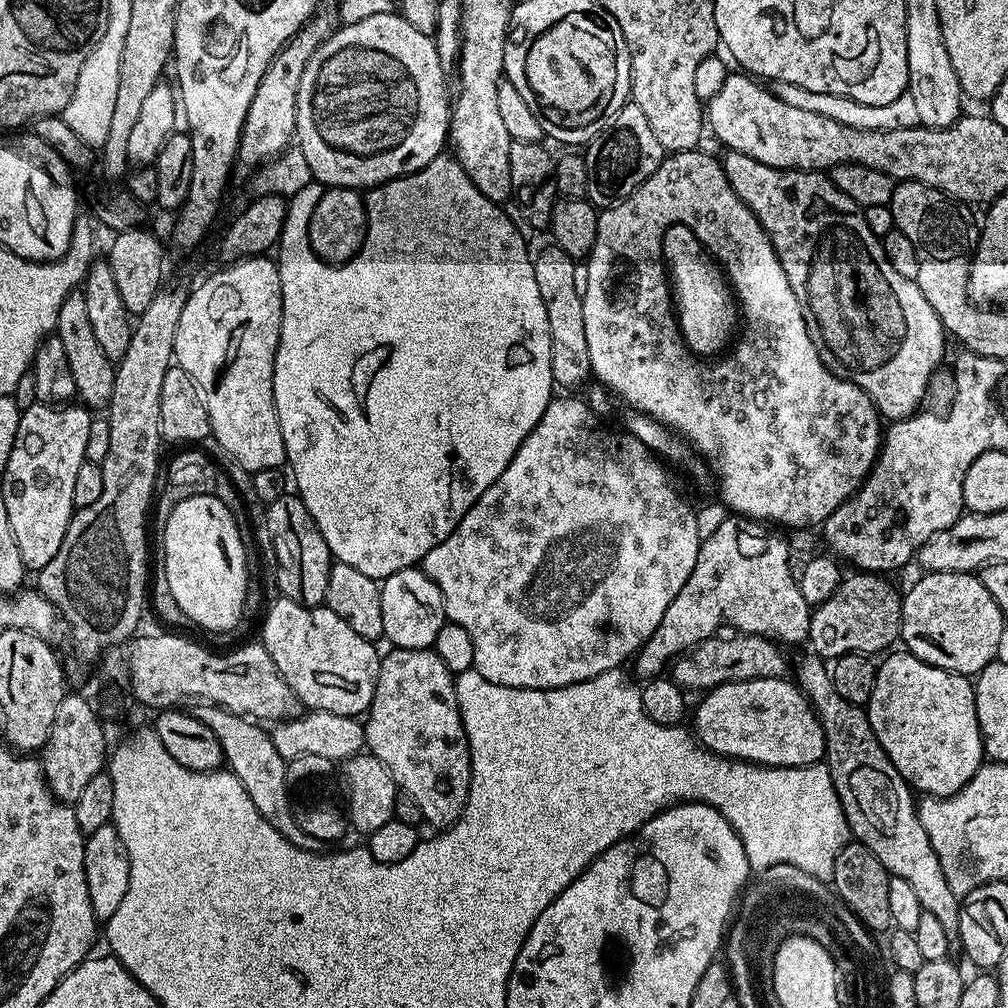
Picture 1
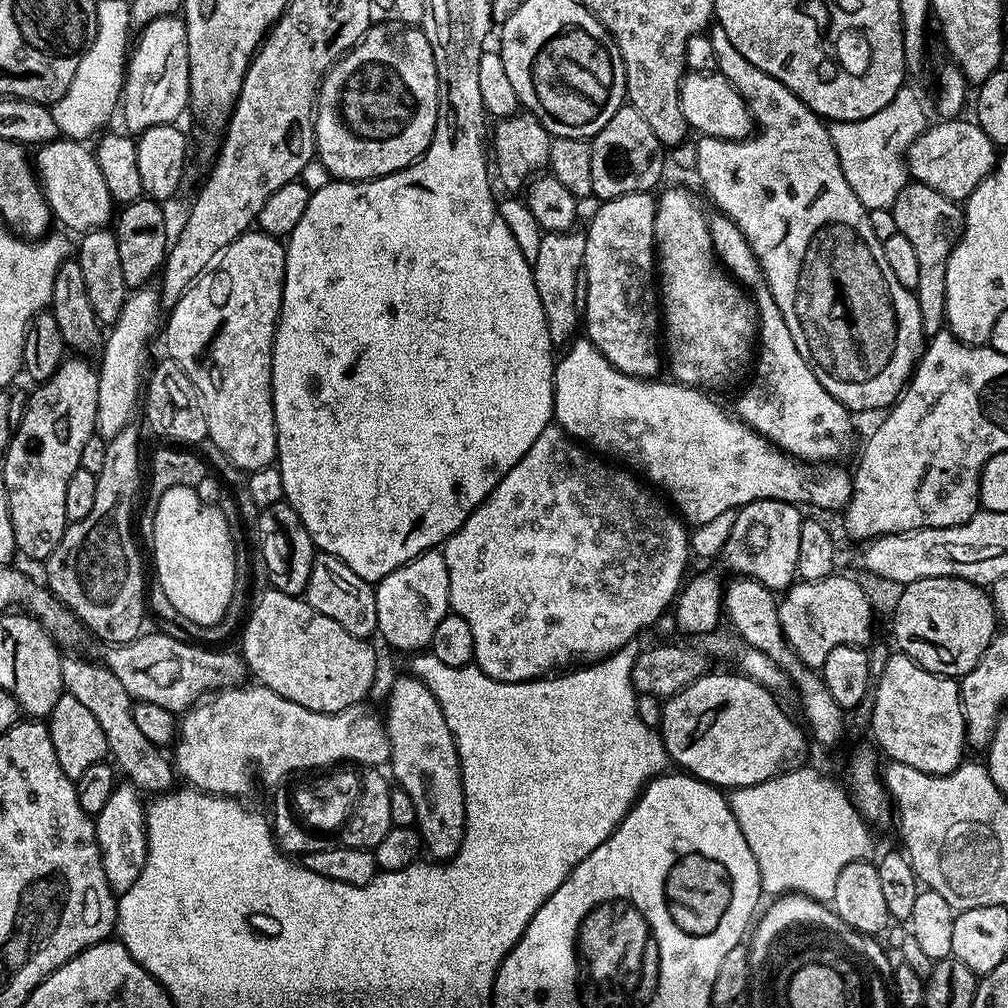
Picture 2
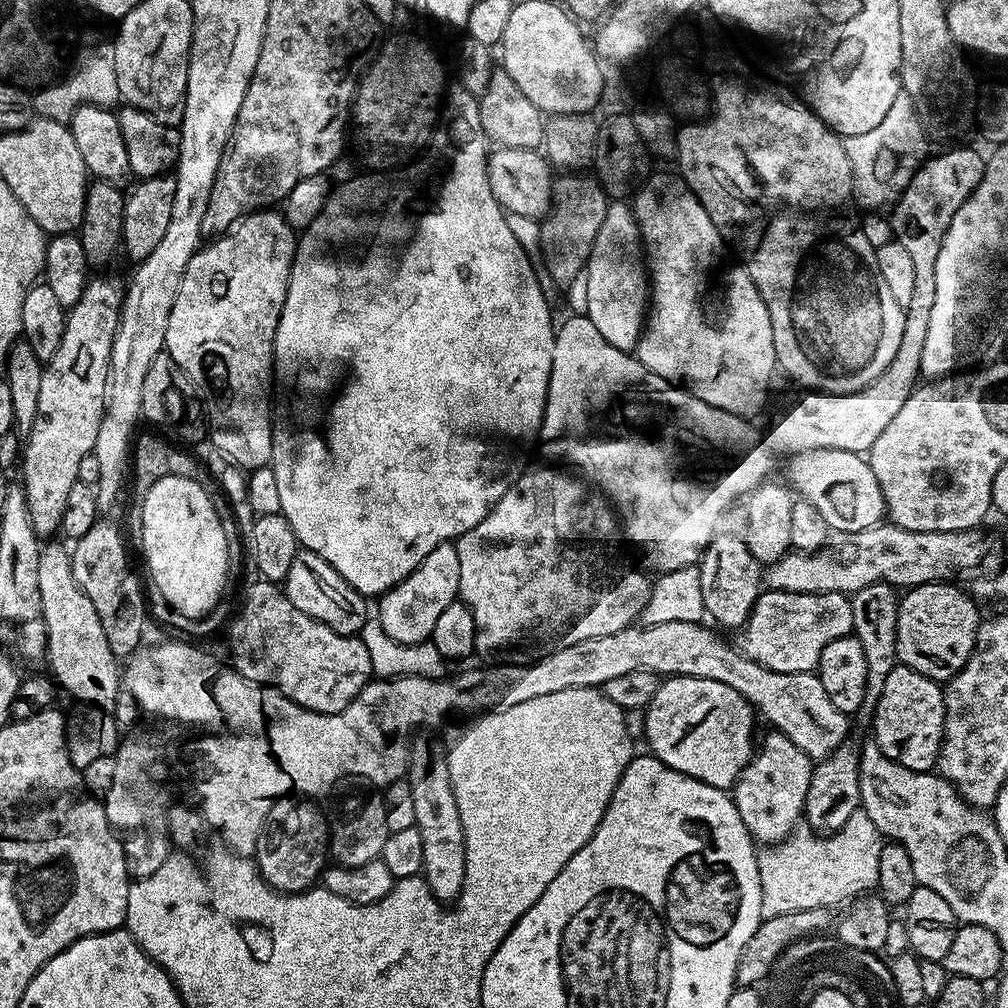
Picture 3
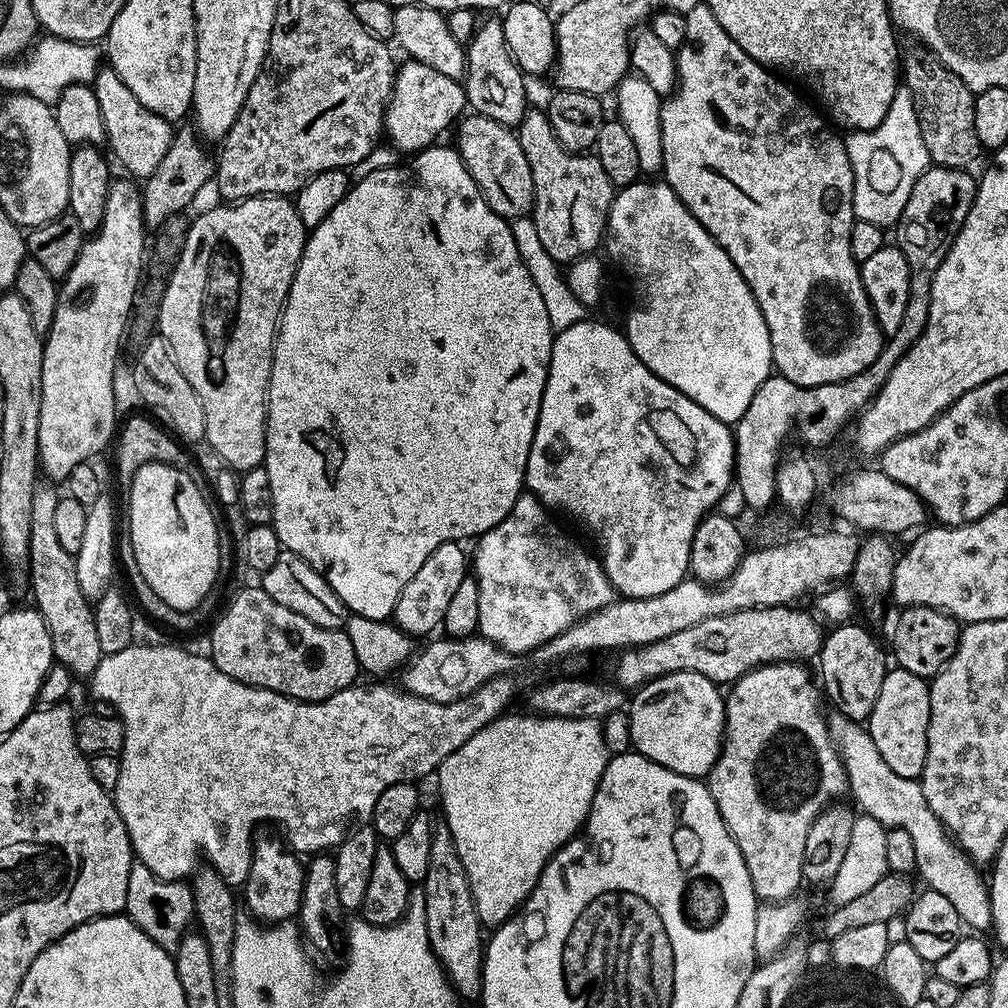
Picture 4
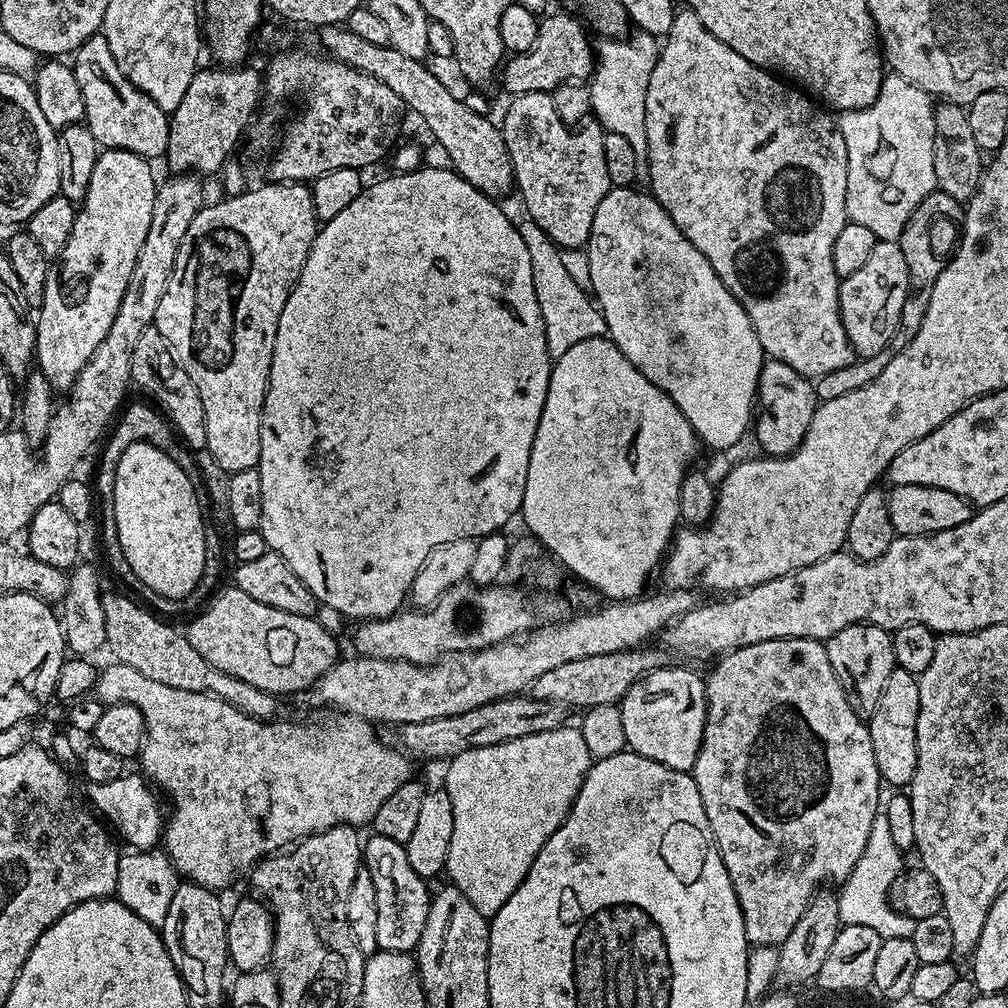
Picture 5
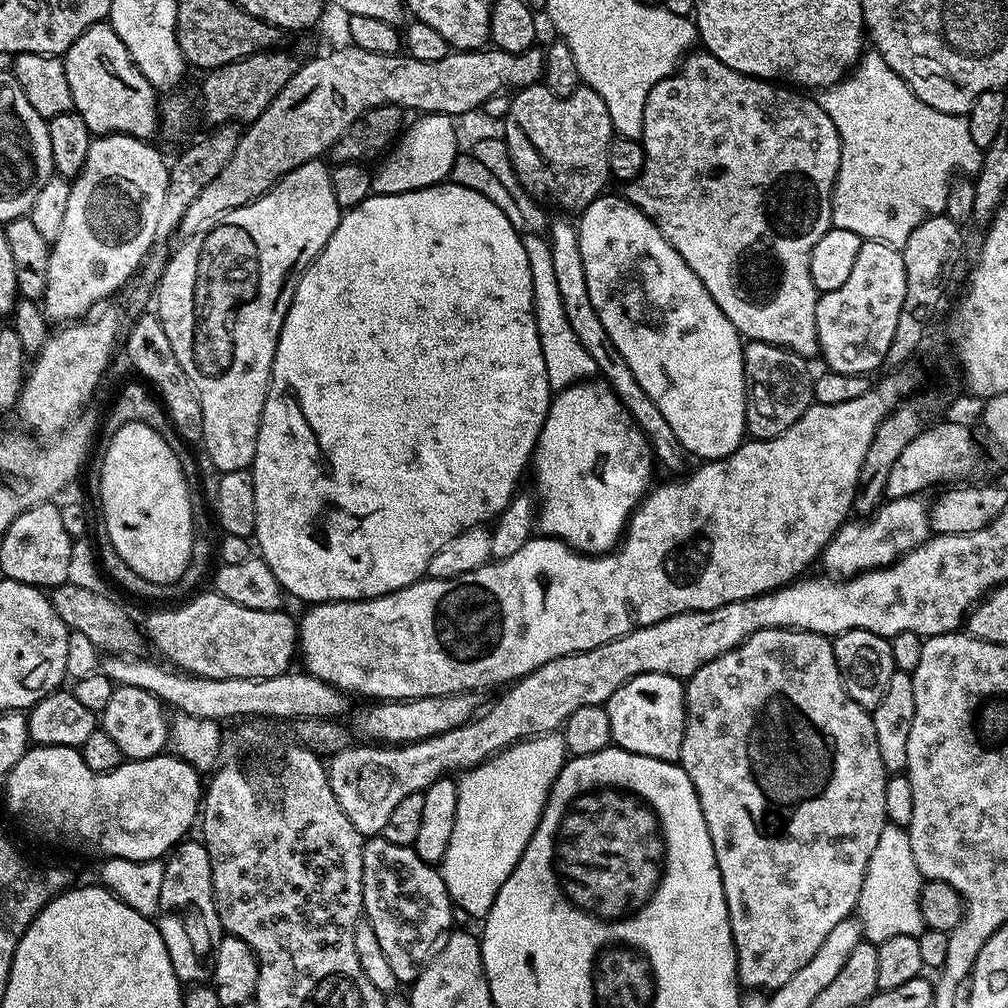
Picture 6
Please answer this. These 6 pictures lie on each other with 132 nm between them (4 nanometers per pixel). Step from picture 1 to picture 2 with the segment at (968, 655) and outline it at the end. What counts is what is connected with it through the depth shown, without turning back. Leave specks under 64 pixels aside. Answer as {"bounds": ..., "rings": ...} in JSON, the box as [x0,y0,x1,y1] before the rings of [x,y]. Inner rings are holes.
{"bounds":[892,576,998,678],"rings":[[[939,576],[910,582],[899,592],[892,612],[892,636],[903,655],[939,676],[959,678],[978,666],[978,658],[986,654],[986,646],[990,646],[998,631],[996,607],[981,585]]]}

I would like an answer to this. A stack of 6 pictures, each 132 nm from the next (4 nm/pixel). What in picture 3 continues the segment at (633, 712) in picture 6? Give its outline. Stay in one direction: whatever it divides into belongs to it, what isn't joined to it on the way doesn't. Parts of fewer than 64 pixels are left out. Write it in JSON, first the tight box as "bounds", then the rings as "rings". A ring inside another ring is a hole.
{"bounds":[643,676,757,789],"rings":[[[670,676],[663,682],[657,683],[656,693],[651,702],[648,703],[645,711],[645,732],[643,739],[648,742],[651,755],[657,756],[666,766],[670,766],[674,770],[678,770],[682,774],[692,776],[696,780],[706,782],[715,788],[731,789],[735,785],[736,780],[742,774],[742,770],[751,762],[754,755],[754,740],[752,744],[752,727],[755,726],[757,717],[754,715],[754,709],[751,704],[746,702],[746,698],[742,698],[742,694],[738,694],[738,690],[733,690],[730,686],[725,686],[723,682],[714,682],[710,678],[690,678],[689,676]]]}

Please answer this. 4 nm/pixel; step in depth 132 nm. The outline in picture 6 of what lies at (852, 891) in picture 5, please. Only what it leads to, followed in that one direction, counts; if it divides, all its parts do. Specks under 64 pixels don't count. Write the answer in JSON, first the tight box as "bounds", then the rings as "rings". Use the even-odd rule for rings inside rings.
{"bounds":[855,824,926,946],"rings":[[[885,824],[878,846],[874,846],[874,854],[870,854],[870,866],[866,866],[862,894],[858,894],[856,903],[855,915],[861,929],[866,930],[867,939],[879,946],[886,938],[898,934],[919,938],[926,931],[920,909],[920,892],[925,883],[918,862],[914,862],[907,831],[896,824]]]}

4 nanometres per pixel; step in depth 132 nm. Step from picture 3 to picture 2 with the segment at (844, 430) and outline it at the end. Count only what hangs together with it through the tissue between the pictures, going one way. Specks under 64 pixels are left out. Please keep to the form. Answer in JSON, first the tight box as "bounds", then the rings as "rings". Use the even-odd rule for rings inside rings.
{"bounds":[891,182,964,338],"rings":[[[915,182],[905,184],[898,198],[894,198],[891,209],[896,231],[911,242],[918,258],[918,286],[914,291],[918,310],[922,314],[924,335],[931,338],[942,330],[942,325],[945,323],[946,266],[957,240],[960,239],[964,226],[964,213],[957,201],[938,194],[938,190],[930,190],[930,186]]]}

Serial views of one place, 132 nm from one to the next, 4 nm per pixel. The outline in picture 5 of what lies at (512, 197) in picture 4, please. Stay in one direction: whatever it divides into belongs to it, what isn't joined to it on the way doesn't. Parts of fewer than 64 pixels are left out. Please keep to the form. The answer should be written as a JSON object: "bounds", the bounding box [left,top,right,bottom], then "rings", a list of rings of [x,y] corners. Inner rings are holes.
{"bounds":[319,24,514,198],"rings":[[[325,24],[319,29],[320,44],[325,53],[331,55],[333,60],[342,62],[351,68],[362,70],[378,82],[386,82],[398,98],[402,98],[405,109],[409,113],[417,112],[424,119],[431,139],[441,144],[450,154],[452,168],[470,186],[474,186],[485,196],[501,198],[514,188],[514,175],[510,154],[506,150],[503,131],[496,128],[487,119],[485,113],[472,112],[463,99],[455,96],[434,73],[427,67],[423,60],[406,58],[391,46],[374,46],[374,42],[366,42],[359,34],[354,34],[347,26],[338,24]]]}

